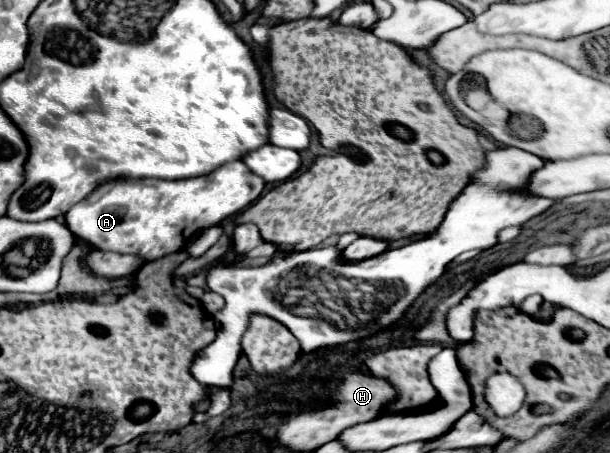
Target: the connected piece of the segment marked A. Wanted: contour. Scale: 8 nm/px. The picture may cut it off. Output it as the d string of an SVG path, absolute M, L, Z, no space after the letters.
M243 162L223 164L215 172L185 180L117 178L97 186L87 198L65 214L67 228L99 250L139 254L153 262L181 250L201 228L211 228L245 210L261 192L265 182Z

